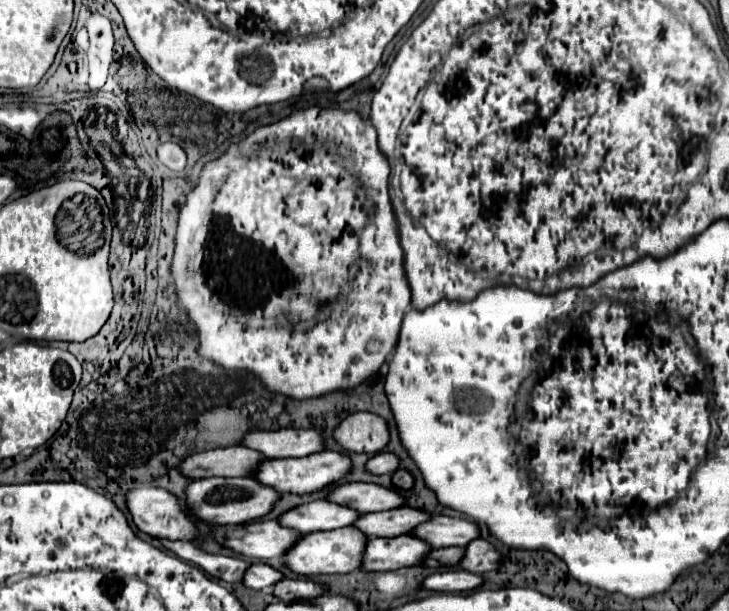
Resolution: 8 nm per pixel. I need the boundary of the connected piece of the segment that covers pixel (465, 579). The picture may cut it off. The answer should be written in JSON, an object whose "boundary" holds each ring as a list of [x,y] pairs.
{"boundary":[[[449,570],[441,574],[431,574],[425,580],[425,588],[439,592],[471,592],[485,582],[483,576],[467,572],[467,570]]]}

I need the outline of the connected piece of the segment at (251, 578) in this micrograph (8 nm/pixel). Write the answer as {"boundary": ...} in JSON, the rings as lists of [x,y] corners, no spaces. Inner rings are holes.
{"boundary":[[[255,562],[255,564],[247,570],[243,584],[249,586],[249,588],[255,588],[255,590],[261,590],[261,588],[267,588],[267,586],[277,584],[279,580],[283,580],[283,572],[271,568],[271,566],[265,564],[265,562]]]}

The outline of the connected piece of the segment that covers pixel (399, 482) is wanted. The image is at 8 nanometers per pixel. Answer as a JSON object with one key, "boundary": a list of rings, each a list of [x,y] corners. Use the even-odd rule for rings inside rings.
{"boundary":[[[397,470],[397,472],[393,474],[393,484],[395,484],[397,488],[401,488],[401,490],[409,490],[409,488],[413,488],[415,478],[413,478],[413,474],[411,474],[409,470]]]}

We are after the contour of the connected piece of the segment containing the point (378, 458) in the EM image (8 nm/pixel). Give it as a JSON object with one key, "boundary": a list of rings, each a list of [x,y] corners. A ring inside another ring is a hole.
{"boundary":[[[381,452],[375,454],[369,462],[367,462],[367,470],[371,474],[393,474],[399,468],[399,458],[391,452]]]}

